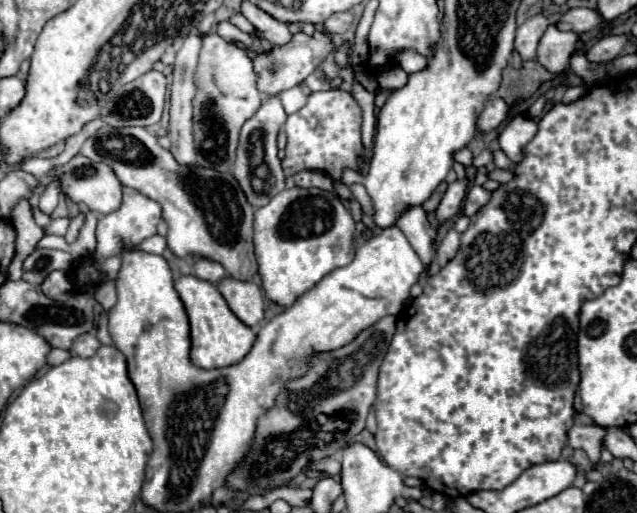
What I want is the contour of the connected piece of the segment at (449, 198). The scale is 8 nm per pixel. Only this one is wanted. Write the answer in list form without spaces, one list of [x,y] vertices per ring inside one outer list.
[[[467,179],[463,181],[455,181],[447,187],[437,211],[435,211],[435,217],[439,223],[445,223],[449,217],[455,217],[459,213],[459,207],[463,203],[463,197],[465,197],[465,185],[467,185]]]

